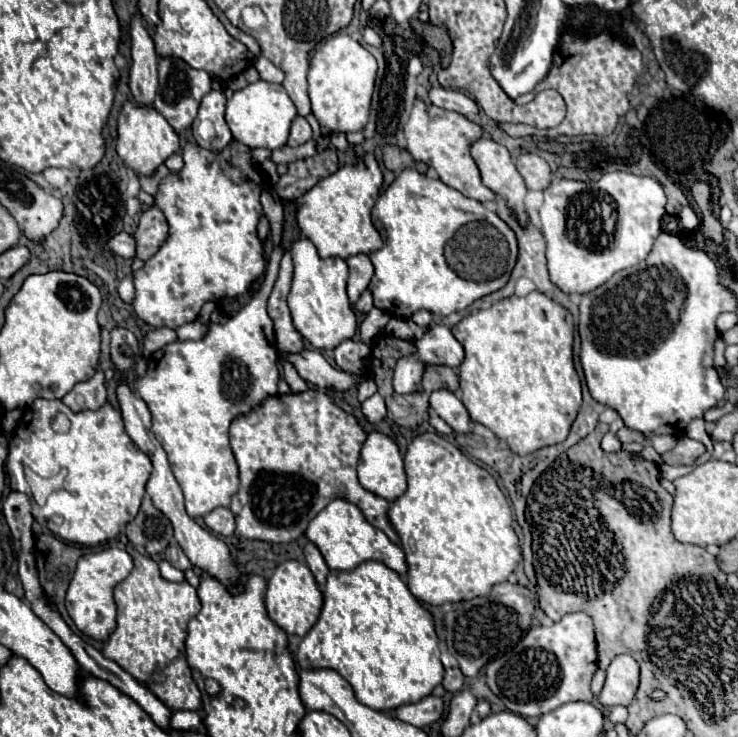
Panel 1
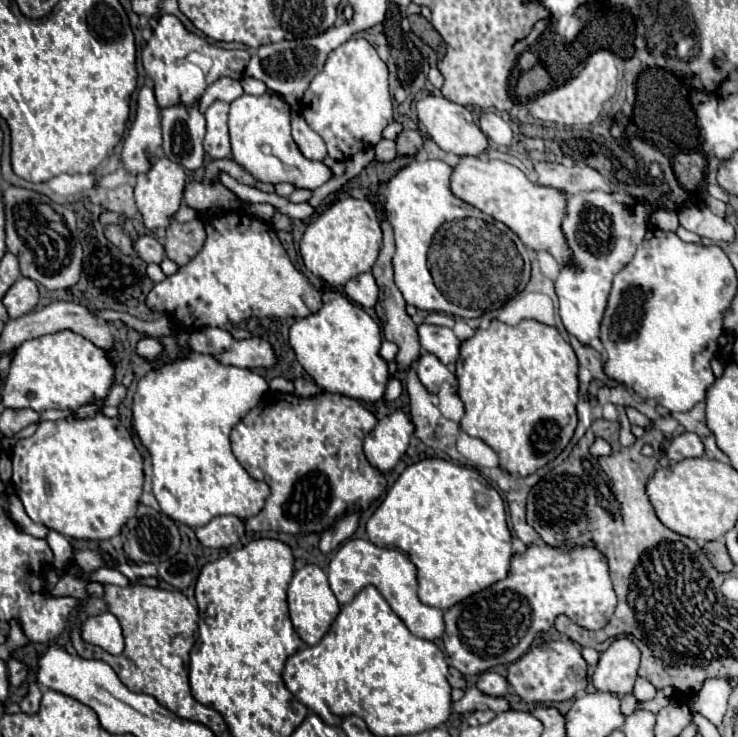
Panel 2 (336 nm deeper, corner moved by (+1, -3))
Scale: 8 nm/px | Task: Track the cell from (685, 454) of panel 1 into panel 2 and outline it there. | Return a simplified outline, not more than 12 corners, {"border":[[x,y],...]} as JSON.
{"border":[[696,433],[676,437],[670,461],[702,457],[704,443]]}

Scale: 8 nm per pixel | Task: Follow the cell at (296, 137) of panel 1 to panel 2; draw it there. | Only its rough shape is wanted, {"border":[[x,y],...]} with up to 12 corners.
{"border":[[292,113],[292,137],[306,159],[322,161],[326,143],[300,113]]}

